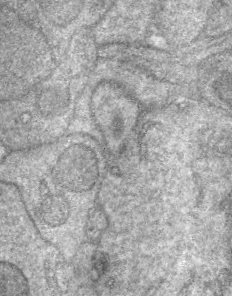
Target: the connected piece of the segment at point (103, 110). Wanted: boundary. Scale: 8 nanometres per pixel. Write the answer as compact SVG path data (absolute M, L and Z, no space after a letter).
M109 81L99 83L91 97L94 120L103 134L107 154L118 154L143 111L123 88Z

